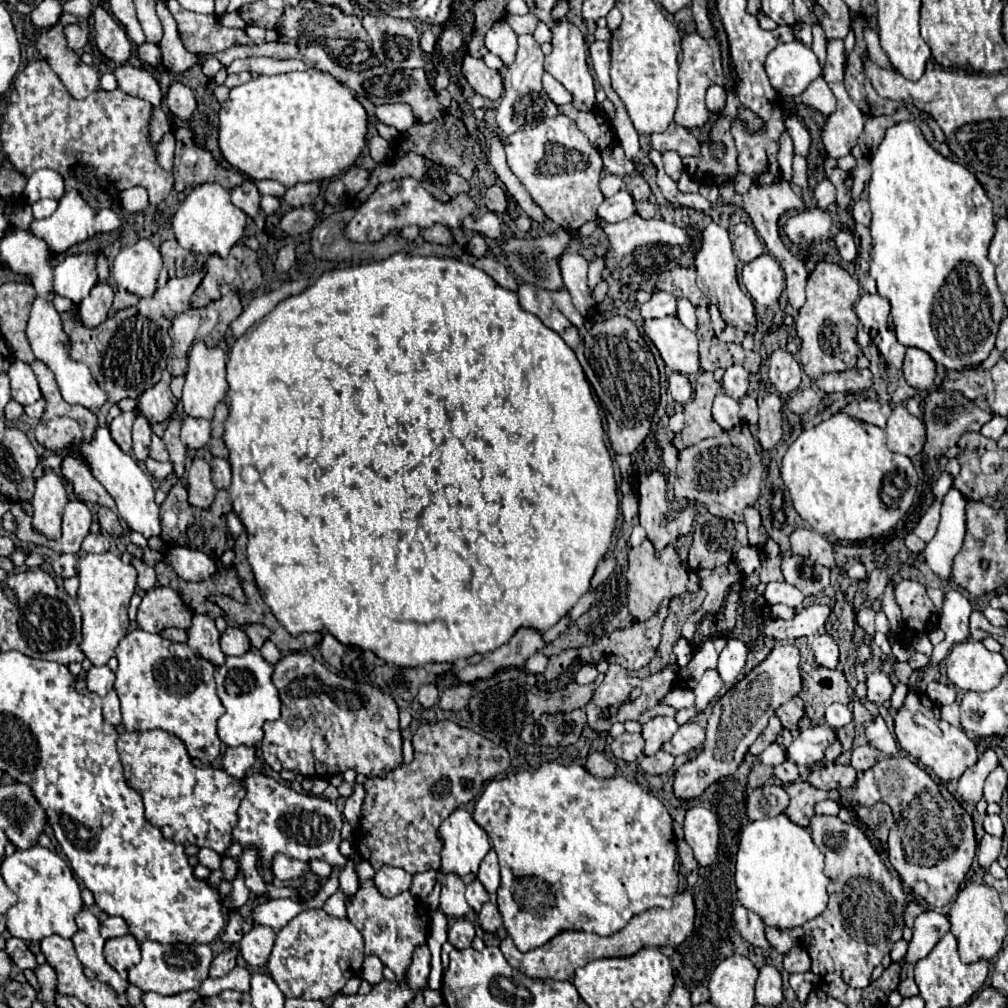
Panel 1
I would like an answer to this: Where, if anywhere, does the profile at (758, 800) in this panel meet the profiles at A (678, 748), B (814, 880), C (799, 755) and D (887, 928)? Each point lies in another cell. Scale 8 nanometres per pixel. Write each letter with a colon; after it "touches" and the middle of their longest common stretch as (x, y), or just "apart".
A: apart
B: touches (767, 816)
C: apart
D: apart

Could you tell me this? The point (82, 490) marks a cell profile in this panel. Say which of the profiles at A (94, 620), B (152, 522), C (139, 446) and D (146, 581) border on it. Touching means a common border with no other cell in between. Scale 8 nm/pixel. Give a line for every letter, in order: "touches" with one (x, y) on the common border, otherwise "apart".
A: apart
B: touches (93, 476)
C: apart
D: apart

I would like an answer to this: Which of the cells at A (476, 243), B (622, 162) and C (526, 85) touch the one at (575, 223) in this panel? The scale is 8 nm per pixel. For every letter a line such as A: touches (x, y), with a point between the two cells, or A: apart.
A: apart
B: touches (602, 161)
C: touches (534, 126)

